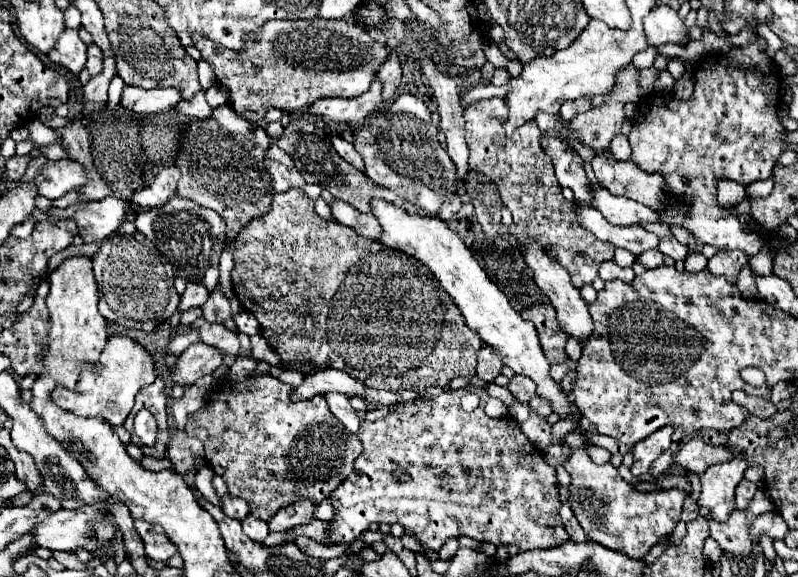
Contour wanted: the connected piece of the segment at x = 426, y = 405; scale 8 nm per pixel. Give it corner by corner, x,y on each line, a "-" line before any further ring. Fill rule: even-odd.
465,388
465,390
449,390
449,392
443,392
439,394
437,398
429,400
415,400
411,404
397,404
385,418
379,418
375,422
371,420
363,420
361,422
361,428
357,432
357,438
361,440
363,444
363,452
361,456
355,460
353,464
353,472
347,476
347,480
343,480
337,490
333,490
331,494
331,504
335,506
335,518
331,520
331,530
329,530
329,538
337,544
347,544
347,542
353,542
357,540
357,536
361,532
365,532
369,528
369,524
377,522
377,524
395,524
399,522
403,528
409,528
415,532
417,540
421,544
425,544
427,548
431,550
437,550
447,542
447,538
457,538
457,536
469,536
469,538
475,538
479,542
489,542
489,544
495,544
495,546
501,546
501,544
515,544
521,552
525,550
535,550
535,548
555,548
555,546
561,546
565,542
569,542
569,534
567,530
563,528
563,522
559,518
559,506
561,506
561,500
559,500
559,488
557,488
557,472
555,468
551,468
545,458
541,456
541,452
535,448
535,444
523,434
523,430
519,428
517,420
515,418
489,418
485,414
485,402
487,402
489,394
483,390
483,388
-
463,392
475,392
481,402
479,406
473,410
473,412
465,412
461,408
461,396

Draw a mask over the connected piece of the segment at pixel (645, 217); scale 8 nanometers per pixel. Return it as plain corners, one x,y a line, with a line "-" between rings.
589,184
589,194
593,200
593,208
599,210
613,224
629,226
629,224
661,220
661,216
655,214
651,208
623,196
613,196
601,184

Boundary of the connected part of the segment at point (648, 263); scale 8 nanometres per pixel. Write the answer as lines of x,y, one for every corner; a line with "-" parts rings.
647,250
647,252
639,254
639,256
637,256
637,262
639,262
641,266
645,266
647,270
651,270
651,268
659,268
661,264
663,264
663,266
673,266
673,264
675,264
673,258
661,254
659,250

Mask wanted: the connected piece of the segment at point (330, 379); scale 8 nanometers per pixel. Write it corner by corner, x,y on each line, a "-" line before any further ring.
327,368
323,372
313,374
313,376
305,376
305,382
291,392
291,398
295,402
297,400
311,400
313,396
327,394
327,392
341,392
341,394
347,394
349,398
353,398
353,396
363,394
365,390
367,390
367,386
363,382
359,382
357,378
349,376
347,372

